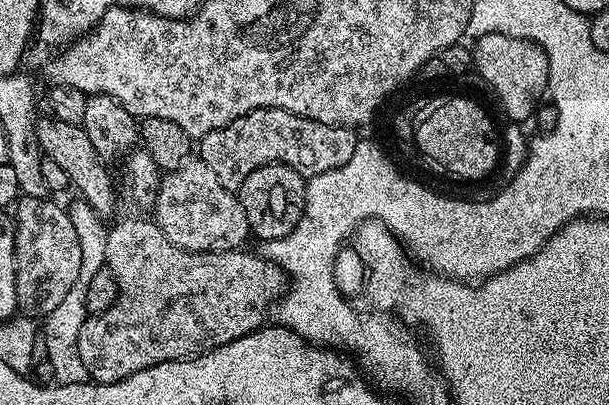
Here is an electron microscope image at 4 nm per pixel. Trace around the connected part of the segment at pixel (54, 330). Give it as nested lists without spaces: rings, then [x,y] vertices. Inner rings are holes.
[[[74,197],[74,201],[66,207],[70,216],[70,222],[77,232],[77,240],[81,247],[81,269],[78,280],[73,289],[65,294],[64,300],[51,310],[50,314],[43,318],[41,324],[41,346],[45,348],[45,358],[53,368],[54,381],[58,385],[77,385],[90,381],[90,368],[84,362],[82,349],[79,347],[81,326],[88,318],[87,292],[88,286],[92,284],[93,275],[99,269],[106,267],[105,258],[106,243],[108,242],[108,225],[102,216],[93,210],[85,200]]]

